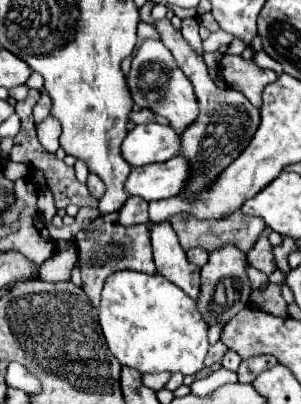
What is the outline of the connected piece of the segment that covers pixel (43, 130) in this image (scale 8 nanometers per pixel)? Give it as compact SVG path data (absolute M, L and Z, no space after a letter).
M48 115L44 121L36 123L36 131L38 131L38 139L40 143L46 147L46 151L56 153L58 145L58 137L60 137L60 123L56 121L56 117Z

